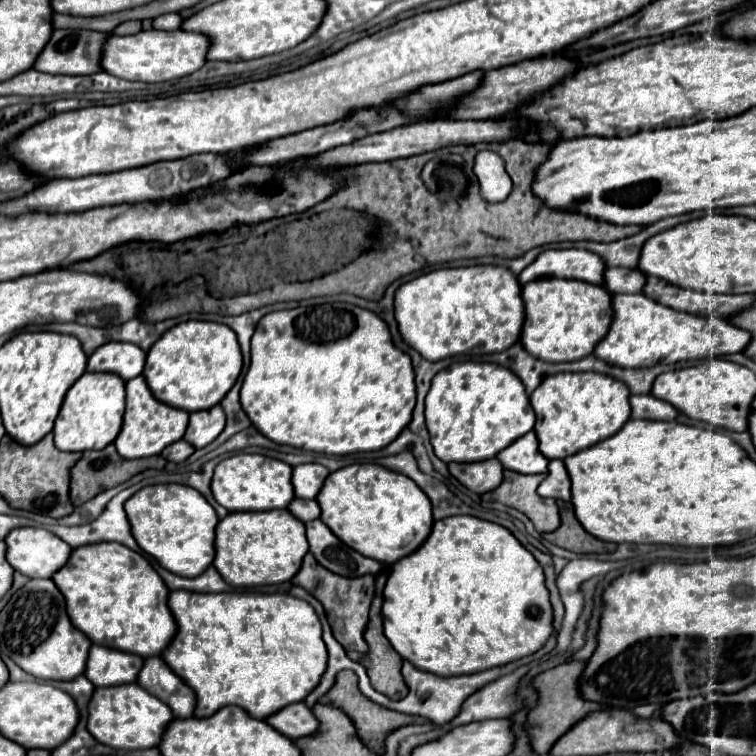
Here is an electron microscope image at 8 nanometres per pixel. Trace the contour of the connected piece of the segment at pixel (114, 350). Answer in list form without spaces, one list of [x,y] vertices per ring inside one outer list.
[[[104,343],[90,355],[88,371],[108,371],[122,379],[134,379],[142,373],[146,363],[146,351],[134,347],[134,343]]]

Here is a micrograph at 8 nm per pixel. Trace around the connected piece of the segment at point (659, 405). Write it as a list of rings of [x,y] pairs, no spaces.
[[[632,395],[632,419],[660,419],[660,421],[674,421],[678,411],[654,395]]]

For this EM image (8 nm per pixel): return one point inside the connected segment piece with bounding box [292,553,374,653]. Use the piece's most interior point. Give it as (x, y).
(346, 601)

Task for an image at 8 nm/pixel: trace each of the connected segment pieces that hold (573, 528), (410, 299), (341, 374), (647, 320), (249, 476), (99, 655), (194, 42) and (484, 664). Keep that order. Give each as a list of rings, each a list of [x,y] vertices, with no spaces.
[[[570,503],[560,505],[560,517],[562,517],[562,525],[556,531],[544,535],[550,543],[554,543],[562,549],[574,551],[574,553],[582,553],[582,555],[586,555],[586,553],[604,553],[606,551],[604,541],[594,539],[588,531],[584,531],[580,527]]]
[[[496,265],[436,269],[426,275],[420,275],[404,283],[396,291],[394,315],[398,321],[398,329],[402,337],[408,341],[408,345],[412,345],[418,353],[426,355],[426,359],[434,361],[454,355],[486,355],[506,351],[506,347],[512,347],[520,339],[522,323],[526,317],[522,285],[518,281],[518,275],[514,275],[508,267]]]
[[[324,303],[274,311],[258,321],[252,335],[252,361],[240,389],[240,403],[254,427],[268,439],[330,455],[378,451],[410,423],[416,385],[410,355],[392,343],[390,329],[376,313],[352,303]]]
[[[644,293],[614,295],[612,307],[614,319],[610,331],[600,341],[600,345],[596,345],[594,355],[618,367],[654,367],[656,363],[678,363],[740,353],[752,339],[748,331],[734,327],[726,319],[676,311],[646,297]]]
[[[236,453],[222,459],[214,469],[212,493],[214,499],[228,511],[266,511],[266,509],[286,509],[286,503],[294,499],[290,483],[292,467],[284,461],[264,457],[258,453]]]
[[[92,645],[86,661],[84,675],[96,687],[112,687],[122,683],[134,683],[144,659],[140,655],[130,655],[118,649]]]
[[[150,29],[150,31],[140,31],[134,35],[124,35],[124,37],[110,33],[102,47],[100,67],[118,79],[146,81],[146,83],[170,81],[170,79],[178,79],[198,71],[206,61],[208,43],[210,41],[204,35],[188,33],[182,29],[178,31]]]
[[[454,515],[434,521],[430,537],[412,553],[390,567],[384,587],[384,635],[396,653],[422,671],[434,675],[470,675],[532,655],[552,633],[552,607],[544,573],[530,551],[502,525]]]

